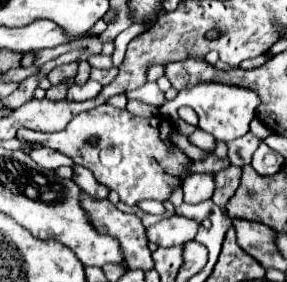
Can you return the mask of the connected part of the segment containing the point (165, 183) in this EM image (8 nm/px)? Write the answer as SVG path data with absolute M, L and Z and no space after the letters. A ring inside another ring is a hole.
M104 103L100 107L76 115L60 133L20 129L18 137L38 141L44 147L68 155L74 163L90 169L96 181L100 181L108 189L118 191L120 201L124 205L134 207L138 205L138 201L144 199L156 199L162 203L168 201L172 191L182 187L182 183L192 175L192 161L178 145L174 145L174 133L176 127L166 117L136 117L124 109L116 109L114 105ZM94 135L100 139L96 147L88 145L88 139Z

